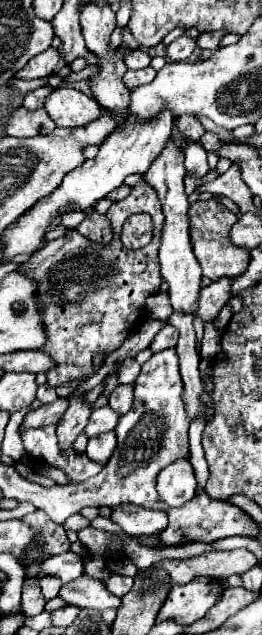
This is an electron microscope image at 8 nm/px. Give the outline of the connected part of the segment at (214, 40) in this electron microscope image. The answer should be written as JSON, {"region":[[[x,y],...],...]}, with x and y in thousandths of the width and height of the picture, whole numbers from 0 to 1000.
{"region":[[[836,47],[763,54],[752,60],[752,72],[767,77],[824,77],[836,74],[840,65],[863,52],[859,47]]]}

